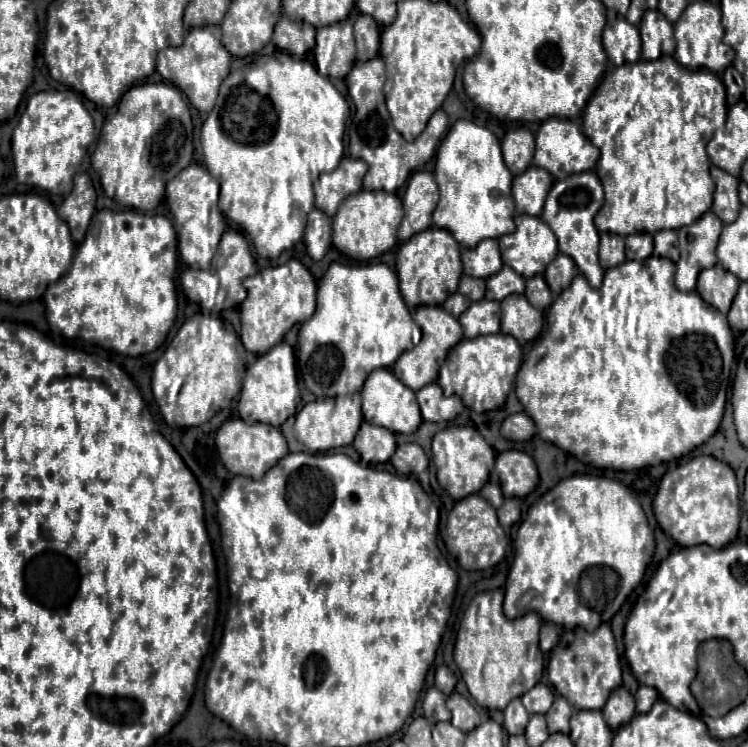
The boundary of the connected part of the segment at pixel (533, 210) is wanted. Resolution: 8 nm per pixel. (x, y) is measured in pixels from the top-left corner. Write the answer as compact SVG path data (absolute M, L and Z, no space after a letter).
M534 165L528 167L524 173L516 175L512 183L512 197L516 203L516 211L538 217L542 213L552 183L554 183L552 175L546 169Z

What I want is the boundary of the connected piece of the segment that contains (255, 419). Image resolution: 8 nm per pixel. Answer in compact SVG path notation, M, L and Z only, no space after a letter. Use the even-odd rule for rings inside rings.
M280 343L272 347L268 353L256 359L248 367L248 375L244 375L240 401L238 401L238 413L248 423L268 423L280 427L290 415L296 413L298 403L298 381L296 381L296 359L294 349L288 343ZM246 391L246 397L244 397Z

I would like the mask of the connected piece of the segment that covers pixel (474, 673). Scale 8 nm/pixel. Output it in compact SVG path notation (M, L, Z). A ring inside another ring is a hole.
M503 589L476 595L460 623L454 647L454 661L472 699L486 709L504 709L508 701L532 689L544 673L544 653L538 647L542 619L534 611L518 619L504 617L503 599Z

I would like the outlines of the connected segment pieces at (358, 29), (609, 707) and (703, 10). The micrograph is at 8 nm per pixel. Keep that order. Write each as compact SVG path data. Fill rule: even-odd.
M358 15L354 23L354 37L356 37L356 49L358 61L370 61L372 57L378 55L380 47L380 25L368 17L368 15Z
M620 685L620 689L612 691L612 697L606 701L602 713L604 713L604 719L608 721L610 729L616 731L624 723L628 723L634 715L634 697L632 697L632 693L624 685Z
M694 1L690 3L680 19L674 23L676 37L676 61L688 69L708 69L712 73L724 73L724 69L732 63L730 45L724 45L724 25L720 21L720 7L710 1Z

